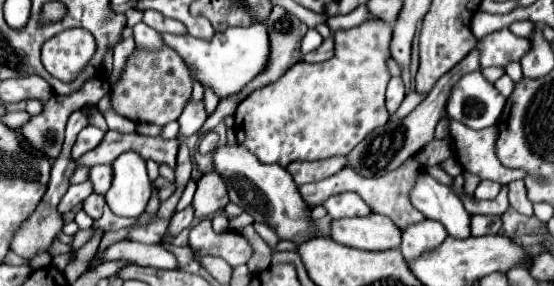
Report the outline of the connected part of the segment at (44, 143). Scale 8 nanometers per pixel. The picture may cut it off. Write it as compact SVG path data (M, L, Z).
M98 77L98 78L90 78L88 82L86 82L86 86L84 86L84 90L78 90L78 92L74 92L74 94L70 94L70 96L58 96L54 94L48 102L43 104L44 110L24 128L22 128L22 134L24 134L24 138L34 146L34 149L42 152L46 158L56 159L61 151L62 144L64 142L64 126L66 126L68 116L74 112L74 110L78 110L78 108L82 108L82 106L86 106L86 104L98 104L98 100L104 96L104 94L108 94L110 92L110 84Z

